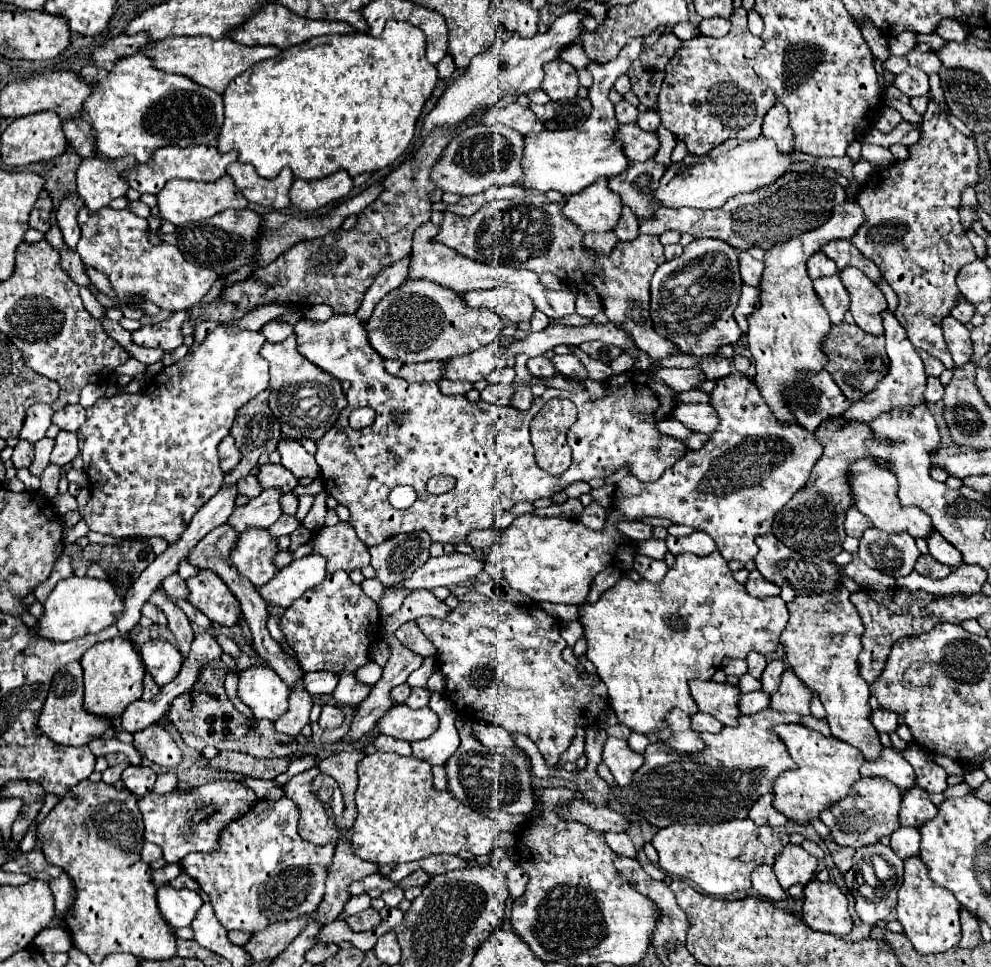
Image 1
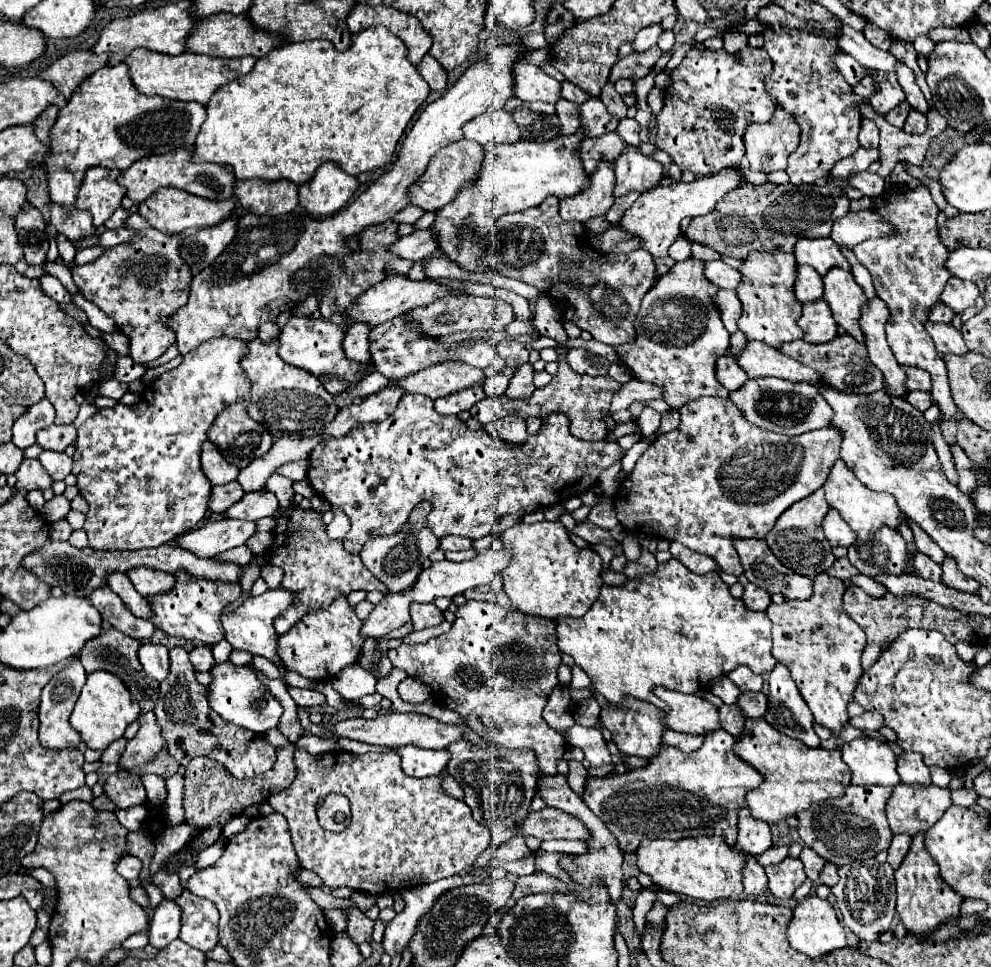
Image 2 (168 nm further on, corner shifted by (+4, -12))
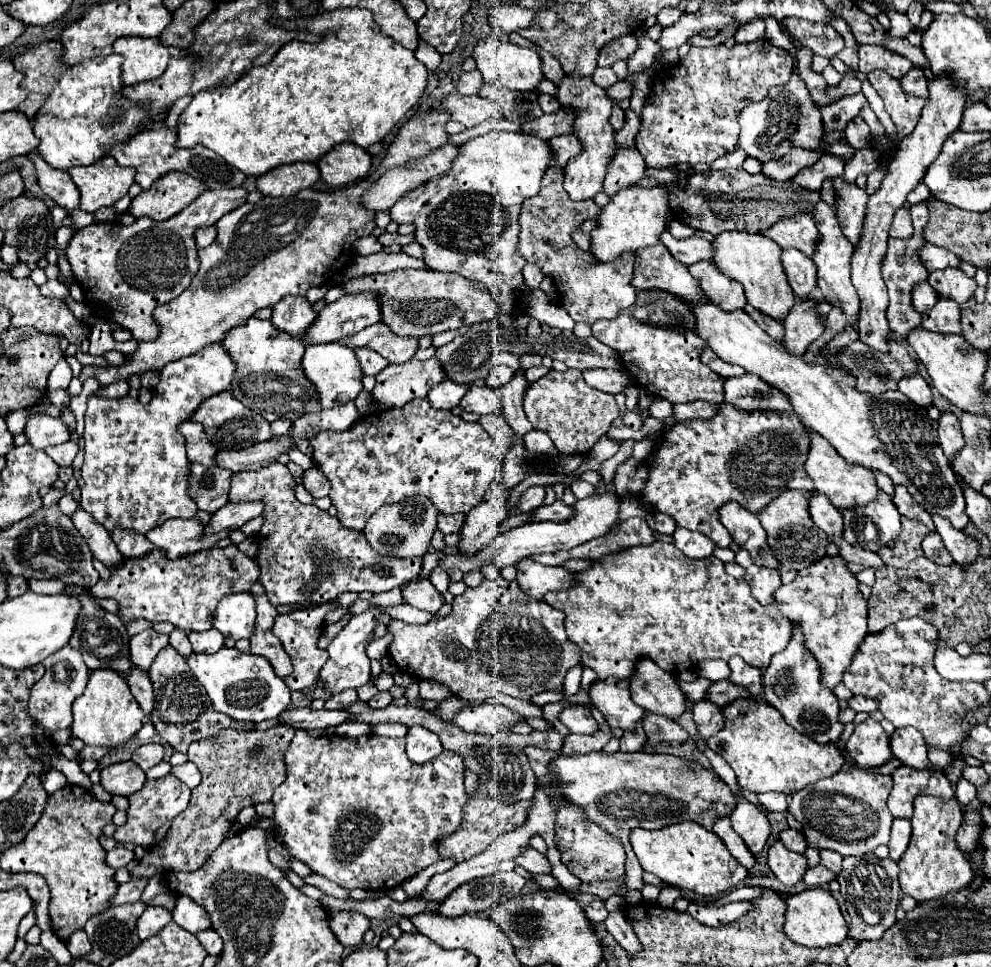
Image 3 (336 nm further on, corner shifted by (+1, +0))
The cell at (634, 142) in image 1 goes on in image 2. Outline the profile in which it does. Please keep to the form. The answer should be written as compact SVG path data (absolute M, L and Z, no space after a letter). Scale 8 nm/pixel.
M616 132L604 134L600 138L584 138L580 142L580 160L584 164L584 170L590 174L600 158L608 158L608 162L614 162L616 154L620 154L622 148L624 142Z

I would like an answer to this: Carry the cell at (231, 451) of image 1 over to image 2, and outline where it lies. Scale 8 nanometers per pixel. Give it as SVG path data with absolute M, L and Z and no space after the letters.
M208 440L202 444L200 462L202 462L204 476L212 484L228 484L228 482L236 480L236 474L238 474L236 466L232 466L230 462L226 462L222 458L222 454L216 450L216 446L212 446L212 442L208 442Z

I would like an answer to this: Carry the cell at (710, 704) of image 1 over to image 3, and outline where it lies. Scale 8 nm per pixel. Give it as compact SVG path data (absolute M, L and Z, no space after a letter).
M643 658L637 664L635 676L629 684L631 698L647 712L661 714L673 720L679 720L687 712L689 698L685 692L681 692L677 678L655 666L655 662L651 662L649 658Z

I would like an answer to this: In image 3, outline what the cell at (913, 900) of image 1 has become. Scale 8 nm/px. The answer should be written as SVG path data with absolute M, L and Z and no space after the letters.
M917 796L913 806L911 842L899 860L899 884L903 894L915 898L917 902L929 902L969 886L973 880L971 866L955 846L955 832L963 818L963 806L955 798L941 800L935 796Z

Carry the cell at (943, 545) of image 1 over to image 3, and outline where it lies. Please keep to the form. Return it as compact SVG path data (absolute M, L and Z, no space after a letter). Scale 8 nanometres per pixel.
M895 486L895 498L893 498L893 502L895 502L897 510L899 510L903 516L913 518L913 520L919 520L919 522L923 522L931 532L935 532L935 524L931 522L931 516L929 516L921 506L917 506L917 504L913 502L911 494L907 494L907 490L905 490L903 486Z

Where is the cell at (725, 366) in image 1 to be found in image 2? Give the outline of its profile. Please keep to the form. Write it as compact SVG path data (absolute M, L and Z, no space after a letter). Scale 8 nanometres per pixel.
M690 258L684 262L676 262L664 278L658 278L656 284L652 286L652 290L648 290L646 296L642 298L640 312L634 320L636 340L632 344L614 346L616 356L630 368L632 376L640 382L652 382L652 384L660 386L662 400L670 408L676 408L676 410L700 396L728 398L728 390L724 390L724 386L720 386L720 382L716 382L714 364L716 364L716 358L726 354L726 350L730 348L730 342L728 342L730 334L724 330L724 324L720 322L720 312L716 310L716 306L712 302L716 288L710 282L704 282L702 266L704 266L702 260Z

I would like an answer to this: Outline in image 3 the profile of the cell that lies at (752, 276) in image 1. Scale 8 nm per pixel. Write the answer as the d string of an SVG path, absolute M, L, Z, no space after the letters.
M667 232L661 234L661 242L671 250L671 254L681 262L681 264L695 264L699 260L709 260L713 262L713 254L715 250L711 250L711 242L699 238L699 236L691 236L685 240L677 240Z

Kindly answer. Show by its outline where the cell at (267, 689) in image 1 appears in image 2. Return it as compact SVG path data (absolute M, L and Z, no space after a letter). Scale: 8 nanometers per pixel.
M232 662L214 664L210 670L210 684L208 688L208 704L210 708L220 714L226 722L242 726L246 730L252 730L256 734L264 734L266 730L275 728L283 714L280 702L270 694L270 690L258 680L256 674L252 674L252 666L234 666Z

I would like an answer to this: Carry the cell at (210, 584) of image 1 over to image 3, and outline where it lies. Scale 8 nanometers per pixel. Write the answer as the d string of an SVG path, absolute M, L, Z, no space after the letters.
M237 546L227 548L211 548L199 554L187 554L181 558L163 558L161 550L151 550L143 558L125 560L123 566L111 570L111 578L99 580L91 590L95 598L113 598L119 602L119 618L127 624L133 618L147 618L151 622L171 622L175 628L181 628L185 632L205 632L213 628L215 620L215 606L225 594L245 592L251 590L253 582L259 578L259 566L255 560L247 558Z

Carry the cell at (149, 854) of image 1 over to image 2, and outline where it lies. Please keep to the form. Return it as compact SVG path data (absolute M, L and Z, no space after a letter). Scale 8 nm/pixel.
M122 856L116 862L116 872L126 880L136 880L140 870L142 870L142 862L138 858L134 858L134 856Z

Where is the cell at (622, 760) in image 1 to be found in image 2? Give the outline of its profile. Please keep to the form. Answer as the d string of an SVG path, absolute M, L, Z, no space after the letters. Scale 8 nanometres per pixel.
M574 724L566 730L566 742L574 748L580 748L584 752L584 758L592 766L602 766L602 764L612 762L606 742L602 740L600 730L596 730L596 728L584 728L580 724Z

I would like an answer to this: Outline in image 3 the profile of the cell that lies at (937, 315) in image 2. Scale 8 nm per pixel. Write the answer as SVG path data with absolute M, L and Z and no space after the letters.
M921 282L919 286L913 288L913 306L921 314L927 312L927 310L931 310L931 306L935 306L937 300L939 300L939 294L935 294L933 286L929 286L927 282Z

